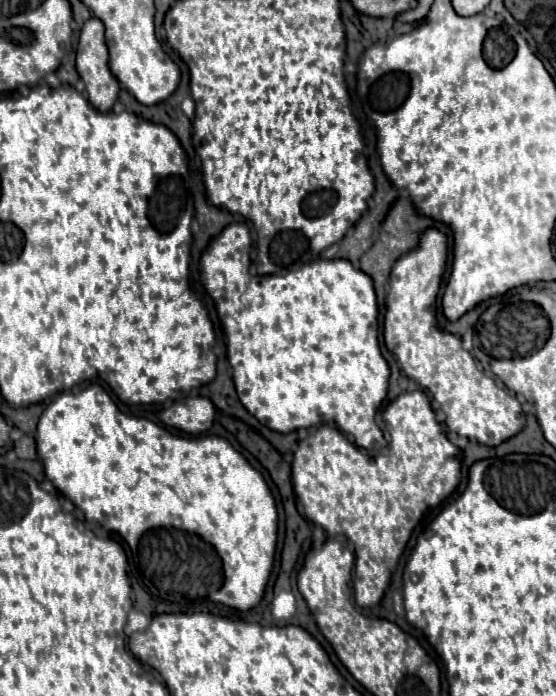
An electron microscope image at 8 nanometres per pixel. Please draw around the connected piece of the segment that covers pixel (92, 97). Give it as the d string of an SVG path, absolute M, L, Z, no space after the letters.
M96 17L88 19L82 27L76 51L76 71L86 85L88 101L92 101L92 105L96 105L102 113L112 111L120 85L108 69L104 25Z

